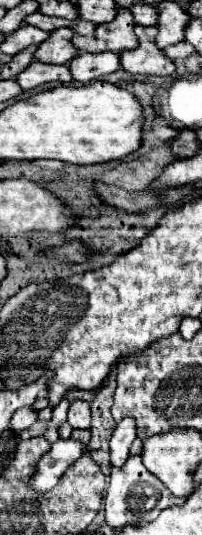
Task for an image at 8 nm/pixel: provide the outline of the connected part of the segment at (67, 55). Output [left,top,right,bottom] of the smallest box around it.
[36,29,78,65]

